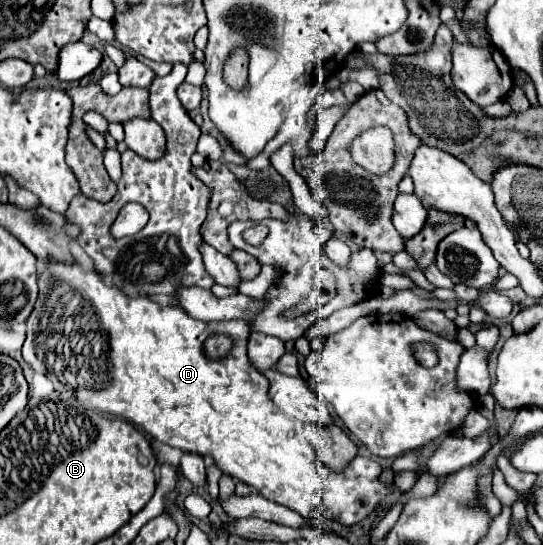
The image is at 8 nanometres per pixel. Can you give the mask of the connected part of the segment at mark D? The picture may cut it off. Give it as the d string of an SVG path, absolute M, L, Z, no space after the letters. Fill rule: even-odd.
M78 262L44 264L38 276L38 288L40 294L34 312L28 316L28 338L22 356L36 372L44 372L52 380L56 392L72 392L78 400L90 402L100 412L142 426L168 446L212 458L224 474L254 486L264 498L292 508L306 520L328 518L352 526L368 518L378 502L392 494L390 484L380 482L382 468L374 460L356 456L344 472L330 472L316 462L312 446L292 430L292 418L284 416L270 400L266 376L250 364L246 352L246 320L210 324L190 318L180 306L160 306L146 296L126 298L120 288L106 286L98 272L86 272ZM214 332L228 334L236 340L234 350L224 360L208 360L200 352L202 342Z

